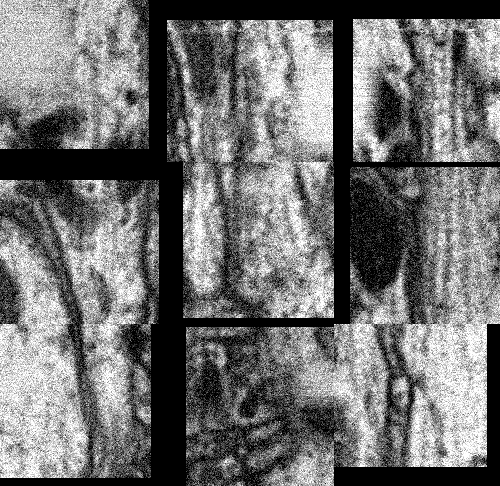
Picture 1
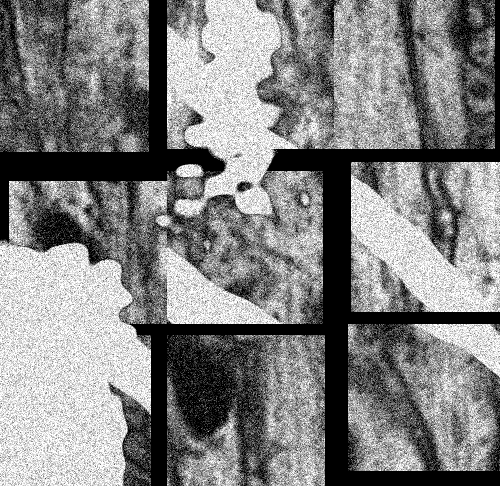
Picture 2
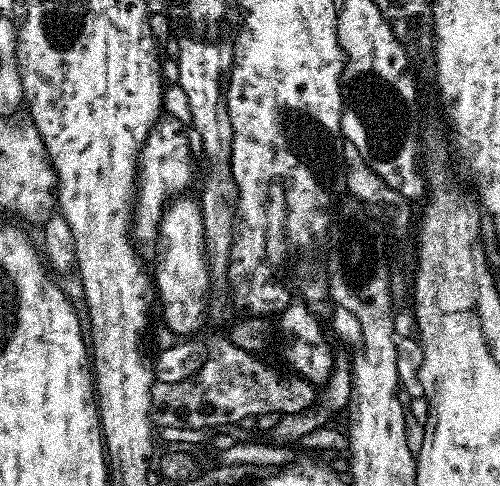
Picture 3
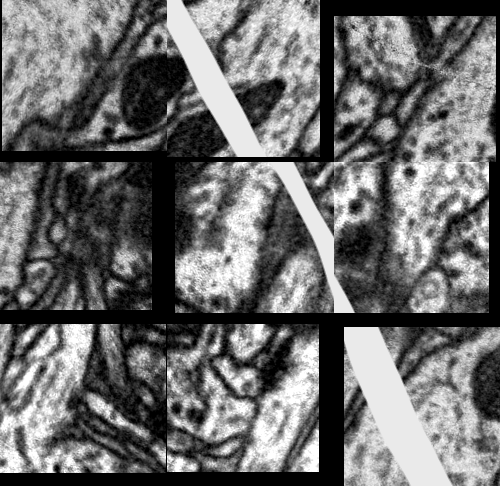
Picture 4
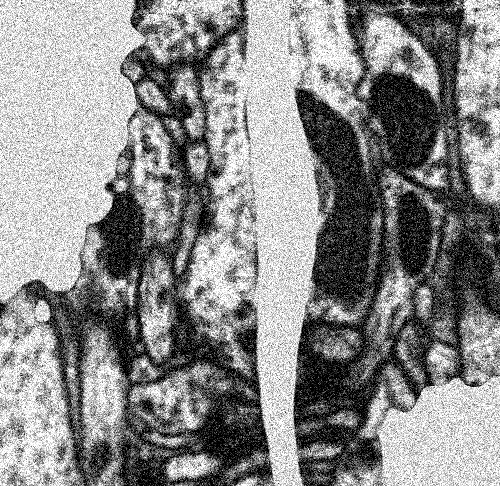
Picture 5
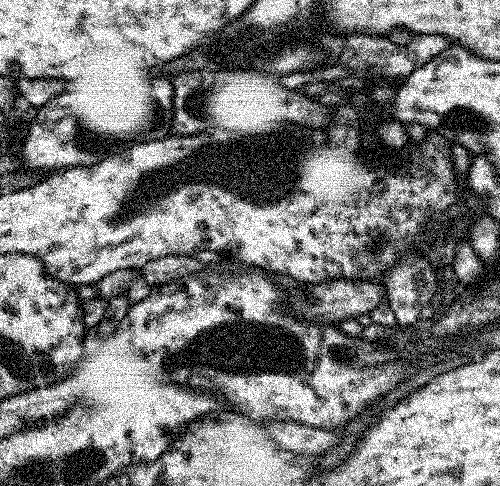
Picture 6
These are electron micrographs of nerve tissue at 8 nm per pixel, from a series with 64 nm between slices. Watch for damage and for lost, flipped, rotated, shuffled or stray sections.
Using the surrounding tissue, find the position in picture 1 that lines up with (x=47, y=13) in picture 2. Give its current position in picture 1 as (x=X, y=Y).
(x=213, y=64)

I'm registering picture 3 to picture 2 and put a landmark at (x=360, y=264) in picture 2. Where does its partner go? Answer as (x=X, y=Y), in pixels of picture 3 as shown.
(x=366, y=416)

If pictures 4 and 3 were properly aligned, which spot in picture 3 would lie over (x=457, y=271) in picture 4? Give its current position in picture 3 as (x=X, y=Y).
(x=43, y=215)

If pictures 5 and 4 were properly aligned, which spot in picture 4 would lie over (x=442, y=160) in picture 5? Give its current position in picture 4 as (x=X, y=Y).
(x=103, y=106)

